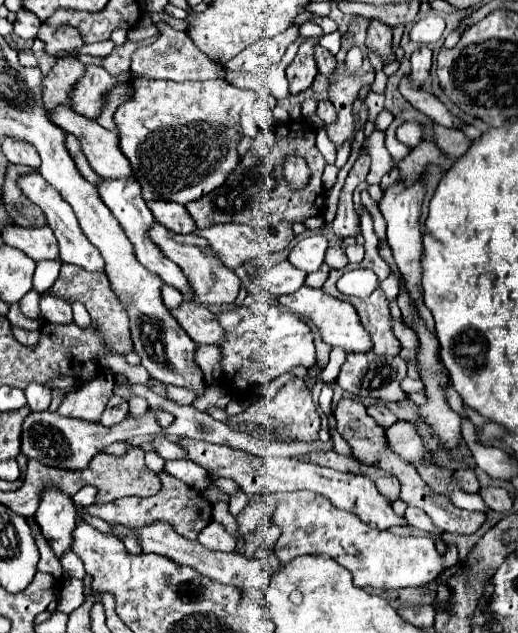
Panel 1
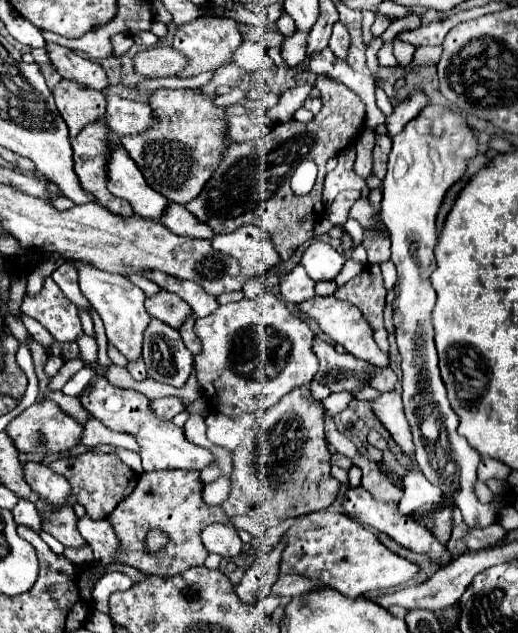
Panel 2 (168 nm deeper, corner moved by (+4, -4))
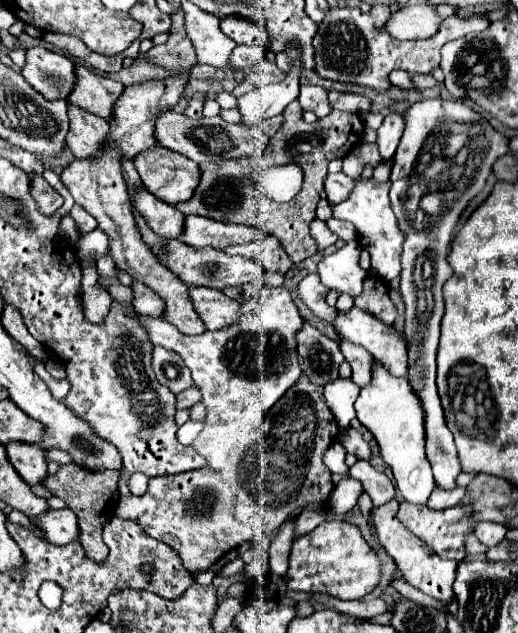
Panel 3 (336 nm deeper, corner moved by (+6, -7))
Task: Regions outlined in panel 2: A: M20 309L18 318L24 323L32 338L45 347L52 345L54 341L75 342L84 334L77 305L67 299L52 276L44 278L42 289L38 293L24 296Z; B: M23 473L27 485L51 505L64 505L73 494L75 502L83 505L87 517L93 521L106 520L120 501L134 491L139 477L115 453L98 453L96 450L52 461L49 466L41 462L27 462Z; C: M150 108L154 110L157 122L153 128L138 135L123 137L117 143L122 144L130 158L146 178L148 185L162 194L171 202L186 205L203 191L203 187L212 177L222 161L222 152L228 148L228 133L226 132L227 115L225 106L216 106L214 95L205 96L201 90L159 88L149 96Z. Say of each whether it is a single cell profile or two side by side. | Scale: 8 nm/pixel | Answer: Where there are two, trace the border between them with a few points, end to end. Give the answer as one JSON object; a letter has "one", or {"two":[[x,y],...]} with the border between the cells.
{"A":{"two":[[21,313],[34,318],[55,340]]},"B":{"two":[[49,465],[67,480],[71,493]]},"C":"one"}

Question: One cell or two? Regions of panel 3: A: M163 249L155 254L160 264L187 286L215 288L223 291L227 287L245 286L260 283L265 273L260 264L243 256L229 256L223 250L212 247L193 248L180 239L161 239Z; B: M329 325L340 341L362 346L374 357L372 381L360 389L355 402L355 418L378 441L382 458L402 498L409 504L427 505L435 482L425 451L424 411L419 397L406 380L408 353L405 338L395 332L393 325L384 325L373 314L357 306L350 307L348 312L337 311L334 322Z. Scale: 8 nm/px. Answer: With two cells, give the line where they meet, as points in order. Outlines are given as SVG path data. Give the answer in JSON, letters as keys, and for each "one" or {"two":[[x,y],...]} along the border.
{"A":"one","B":{"two":[[376,362],[381,364],[392,375],[405,377]]}}

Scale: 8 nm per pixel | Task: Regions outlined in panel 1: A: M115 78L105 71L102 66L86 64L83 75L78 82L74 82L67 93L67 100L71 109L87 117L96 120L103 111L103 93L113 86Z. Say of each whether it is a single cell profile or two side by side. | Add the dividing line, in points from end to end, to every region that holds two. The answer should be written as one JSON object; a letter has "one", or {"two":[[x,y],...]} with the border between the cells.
{"A":"one"}

